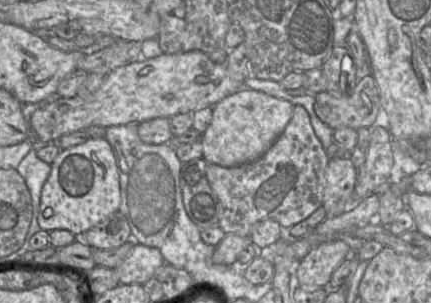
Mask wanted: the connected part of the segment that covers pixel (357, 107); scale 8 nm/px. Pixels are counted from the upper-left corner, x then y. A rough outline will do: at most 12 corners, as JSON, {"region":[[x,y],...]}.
{"region":[[371,74],[349,95],[315,94],[316,115],[333,130],[374,126],[380,107]]}

